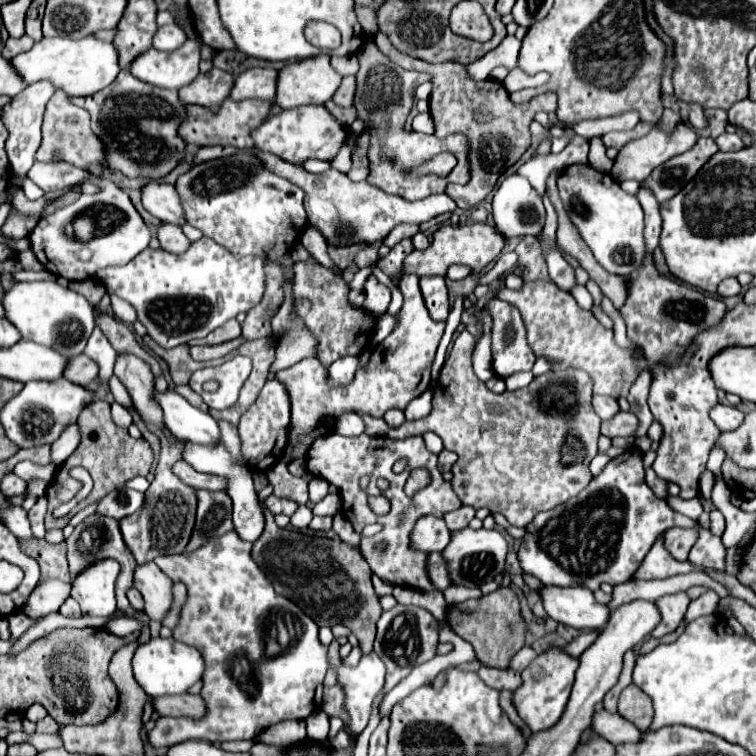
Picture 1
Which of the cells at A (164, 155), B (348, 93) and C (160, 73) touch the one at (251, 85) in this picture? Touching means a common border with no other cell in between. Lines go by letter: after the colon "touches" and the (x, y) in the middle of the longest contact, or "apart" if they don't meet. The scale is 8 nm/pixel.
A: apart
B: apart
C: apart

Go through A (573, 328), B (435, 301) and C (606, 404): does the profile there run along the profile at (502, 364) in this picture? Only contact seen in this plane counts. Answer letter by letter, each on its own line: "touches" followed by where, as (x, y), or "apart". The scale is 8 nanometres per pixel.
A: touches (532, 350)
B: apart
C: apart

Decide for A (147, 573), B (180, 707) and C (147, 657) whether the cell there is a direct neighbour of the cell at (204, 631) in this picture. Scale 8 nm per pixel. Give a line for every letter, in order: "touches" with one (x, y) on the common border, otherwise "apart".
A: touches (163, 572)
B: touches (190, 717)
C: touches (198, 650)

